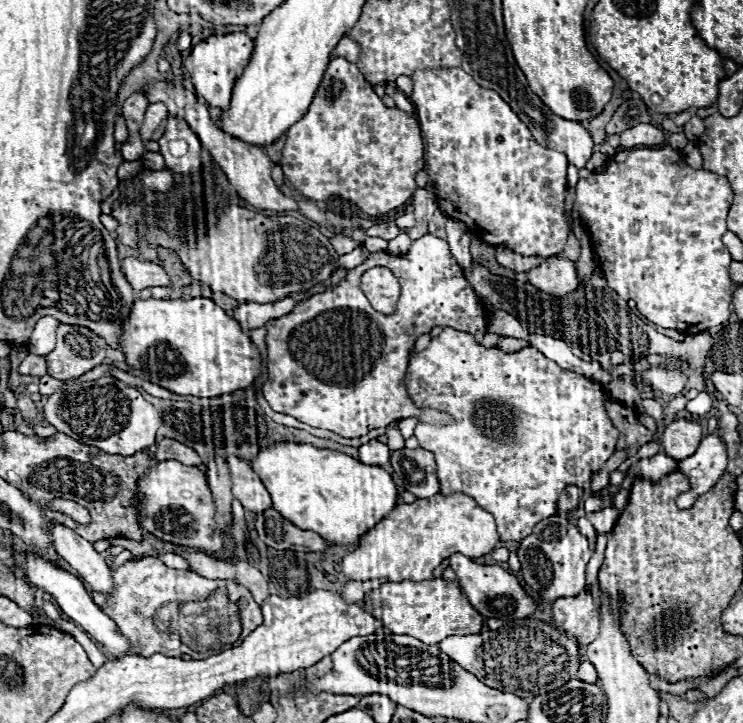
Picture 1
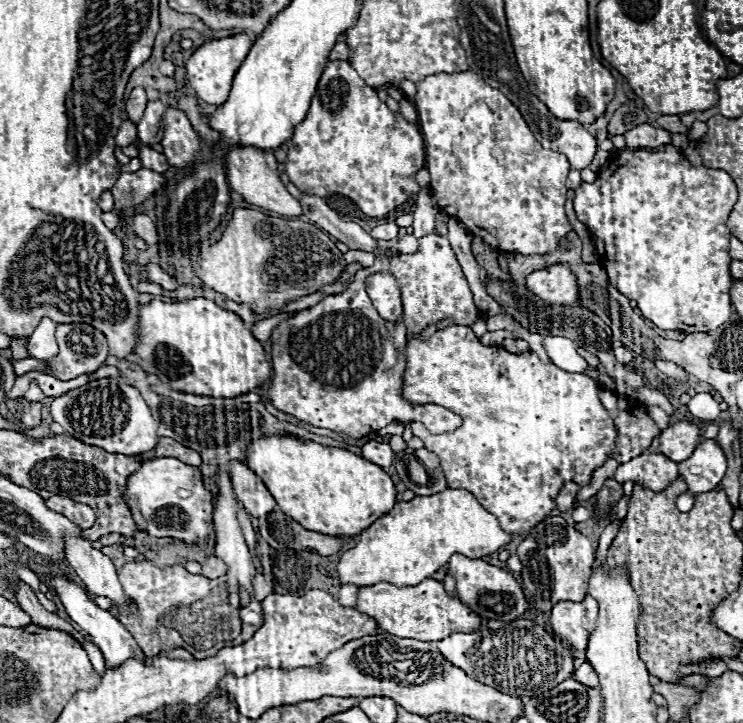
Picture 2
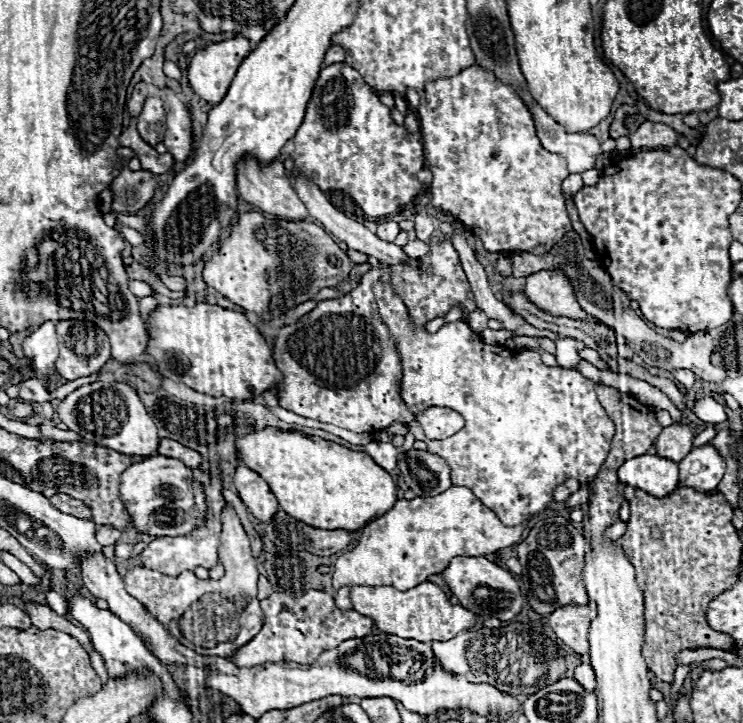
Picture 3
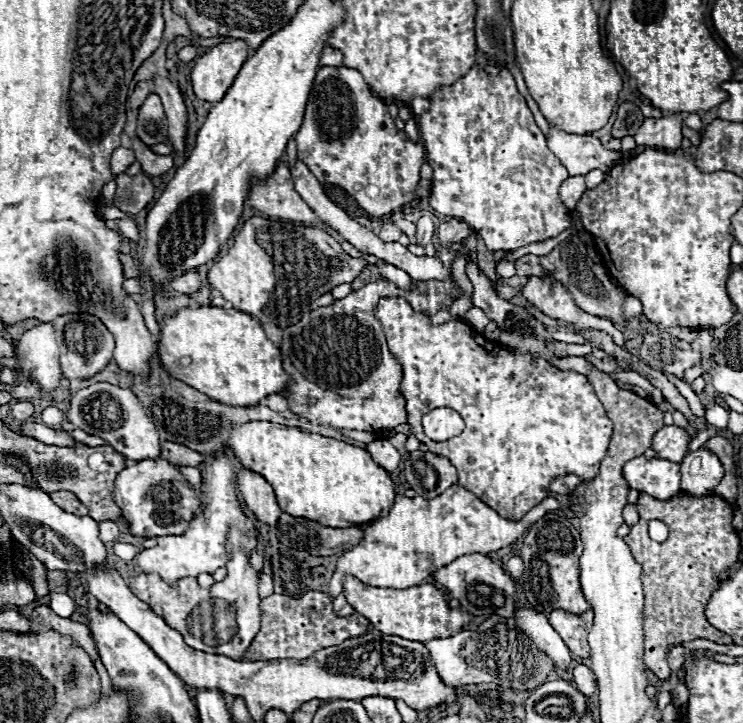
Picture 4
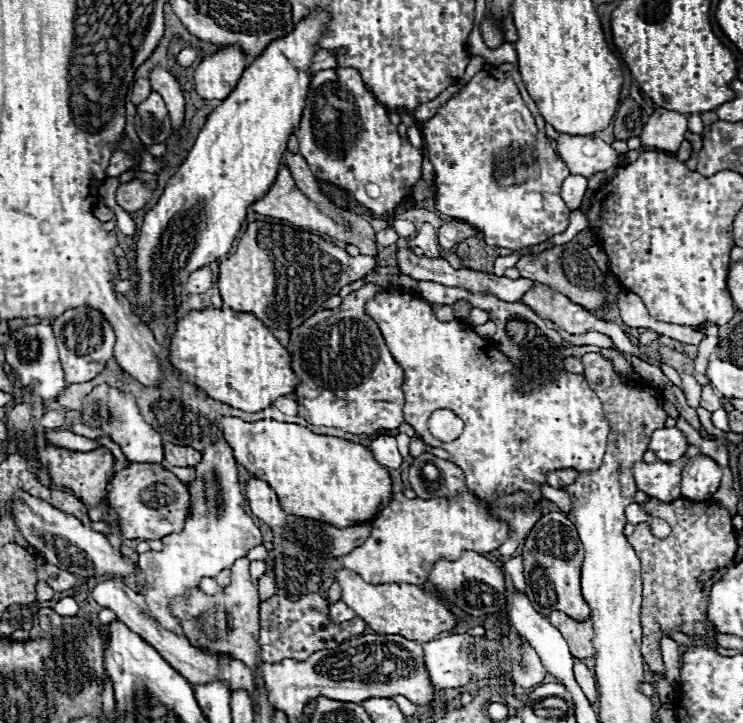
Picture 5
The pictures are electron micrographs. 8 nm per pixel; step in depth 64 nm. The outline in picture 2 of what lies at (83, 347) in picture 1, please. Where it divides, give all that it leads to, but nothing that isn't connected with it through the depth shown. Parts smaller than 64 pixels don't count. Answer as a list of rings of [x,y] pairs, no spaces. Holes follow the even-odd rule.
[[[58,324],[56,338],[60,352],[50,360],[48,368],[60,380],[94,374],[108,356],[106,336],[88,324]]]

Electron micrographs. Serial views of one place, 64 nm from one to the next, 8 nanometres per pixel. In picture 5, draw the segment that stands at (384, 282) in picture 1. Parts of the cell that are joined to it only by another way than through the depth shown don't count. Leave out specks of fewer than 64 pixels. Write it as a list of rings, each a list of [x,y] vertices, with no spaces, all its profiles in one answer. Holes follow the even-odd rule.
[[[378,292],[366,304],[366,314],[378,324],[388,350],[396,362],[404,368],[404,418],[414,426],[416,434],[432,448],[444,448],[454,456],[454,462],[462,468],[466,484],[478,496],[494,498],[496,492],[518,492],[524,490],[532,500],[540,502],[540,488],[546,484],[544,476],[560,468],[576,468],[578,472],[596,470],[602,464],[602,456],[608,442],[610,426],[604,418],[602,404],[594,390],[588,386],[584,376],[562,372],[552,384],[544,384],[528,394],[516,392],[514,364],[496,350],[492,340],[480,338],[466,322],[450,320],[440,322],[430,304],[426,304],[418,294],[410,292]],[[446,408],[458,412],[464,420],[464,432],[454,442],[440,442],[428,430],[428,420],[432,412]]]

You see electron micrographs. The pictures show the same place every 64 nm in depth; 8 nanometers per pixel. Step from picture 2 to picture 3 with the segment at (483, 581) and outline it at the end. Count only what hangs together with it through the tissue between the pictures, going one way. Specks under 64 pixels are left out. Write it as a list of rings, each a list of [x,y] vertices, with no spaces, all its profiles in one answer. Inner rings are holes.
[[[456,556],[448,564],[448,568],[442,570],[440,576],[448,584],[452,594],[460,600],[460,604],[470,612],[474,612],[476,616],[482,618],[496,616],[500,620],[512,620],[522,612],[524,600],[518,582],[512,578],[508,570],[486,560],[484,556]]]

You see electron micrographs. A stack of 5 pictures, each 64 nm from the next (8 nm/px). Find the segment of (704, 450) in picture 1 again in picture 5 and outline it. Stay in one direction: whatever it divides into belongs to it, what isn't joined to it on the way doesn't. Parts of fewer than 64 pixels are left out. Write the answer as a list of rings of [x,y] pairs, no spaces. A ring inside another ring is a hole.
[[[696,454],[682,470],[682,496],[692,502],[706,502],[718,490],[720,478],[720,466],[712,458]]]

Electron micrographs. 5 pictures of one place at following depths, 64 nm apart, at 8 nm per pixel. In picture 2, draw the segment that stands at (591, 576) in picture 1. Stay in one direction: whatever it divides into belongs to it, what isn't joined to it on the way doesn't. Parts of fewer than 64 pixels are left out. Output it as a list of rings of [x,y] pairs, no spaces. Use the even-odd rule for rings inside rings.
[[[614,520],[614,522],[610,522],[610,524],[604,528],[604,532],[600,534],[600,544],[598,544],[598,550],[596,550],[596,560],[594,560],[594,566],[600,566],[600,564],[604,562],[606,552],[608,552],[608,548],[610,548],[612,540],[616,538],[618,530],[620,530],[620,520]]]

